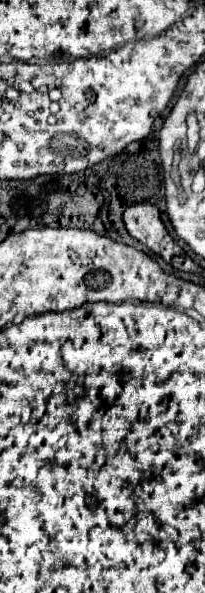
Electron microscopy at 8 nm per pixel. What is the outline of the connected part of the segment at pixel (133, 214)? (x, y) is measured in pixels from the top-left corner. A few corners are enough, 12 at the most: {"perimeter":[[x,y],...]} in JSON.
{"perimeter":[[134,204],[124,212],[128,234],[168,264],[182,248],[168,236],[160,210]]}

